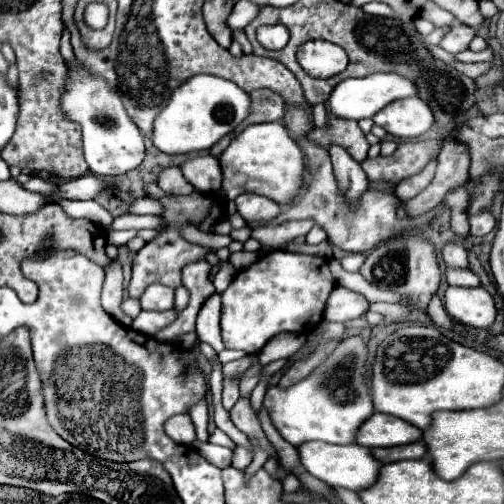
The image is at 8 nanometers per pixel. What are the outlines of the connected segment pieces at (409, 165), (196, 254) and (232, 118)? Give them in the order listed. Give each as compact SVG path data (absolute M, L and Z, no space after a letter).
M445 138L403 142L391 156L379 154L375 158L365 158L361 166L369 182L389 182L397 186L403 178L419 174L427 166L427 162L435 160L443 144Z
M167 228L167 230L161 230L159 236L151 242L147 242L135 256L133 260L133 278L131 278L131 284L129 284L129 294L131 298L141 298L143 290L153 284L153 282L159 282L159 284L165 284L165 286L171 286L171 288L177 288L181 284L181 268L189 262L195 262L199 260L201 256L207 254L207 248L199 246L199 244L191 244L187 242L185 238L179 236L179 232L175 228Z
M197 74L183 82L173 94L165 110L155 120L153 144L157 150L165 154L187 154L209 150L215 142L219 142L225 134L235 130L249 116L251 98L237 84L219 78Z

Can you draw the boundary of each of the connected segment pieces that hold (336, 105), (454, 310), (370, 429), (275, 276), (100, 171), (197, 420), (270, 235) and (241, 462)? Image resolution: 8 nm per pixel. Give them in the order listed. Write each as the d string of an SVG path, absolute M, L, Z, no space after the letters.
M377 72L377 74L369 74L365 78L347 78L347 80L339 82L339 86L333 88L333 92L329 96L329 106L335 116L361 120L361 118L373 118L373 114L377 114L383 106L387 106L399 98L409 98L415 94L417 94L417 86L413 82L409 82L409 78L401 78L399 74L393 74L393 72Z
M449 286L445 290L445 310L453 320L475 328L487 328L495 320L495 302L481 286Z
M375 412L357 432L357 444L369 446L369 448L387 448L387 446L403 446L421 440L423 432L401 420L393 418L391 414L379 414Z
M273 250L255 264L237 272L229 288L221 294L221 336L225 348L257 354L273 336L281 332L311 332L323 320L325 302L335 288L327 260L321 256Z
M81 64L77 72L69 70L67 90L61 98L65 116L83 128L83 148L89 170L97 176L119 176L137 168L145 158L145 144L137 124L127 116L119 94L99 76L87 72Z
M201 400L197 406L193 406L189 410L189 416L195 424L195 430L197 430L197 440L199 442L207 442L209 438L209 432L207 432L207 422L209 422L209 412L207 412L207 404L205 400Z
M289 220L277 226L261 226L251 232L251 238L255 238L263 246L263 250L273 250L281 248L283 244L291 242L297 236L305 236L313 224L315 224L313 220L295 220L295 222Z
M239 444L233 448L233 466L235 468L245 470L251 464L251 460L253 460L253 452L251 450L247 450L247 448L239 446Z

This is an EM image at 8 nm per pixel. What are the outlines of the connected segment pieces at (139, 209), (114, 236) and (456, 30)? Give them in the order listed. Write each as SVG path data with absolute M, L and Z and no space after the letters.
M139 198L131 204L129 212L131 214L157 214L157 216L161 216L165 212L165 206L161 200L155 200L155 198Z
M125 230L125 232L109 232L109 236L107 236L107 242L109 244L115 244L115 246L119 246L119 244L123 244L123 242L129 242L131 238L135 238L137 236L137 230Z
M455 24L455 26L451 26L451 28L445 32L445 36L443 36L443 40L441 40L439 46L441 46L443 50L455 54L455 52L467 50L467 46L469 46L469 42L471 42L473 38L475 38L475 30L473 30L473 28L465 26L465 24Z

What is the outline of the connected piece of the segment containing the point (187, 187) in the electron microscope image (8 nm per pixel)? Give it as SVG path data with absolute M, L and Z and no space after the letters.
M171 166L167 170L163 170L159 174L159 180L157 180L159 188L163 188L165 192L173 192L175 196L183 196L183 194L193 194L195 188L185 180L185 176L181 174L179 168Z

